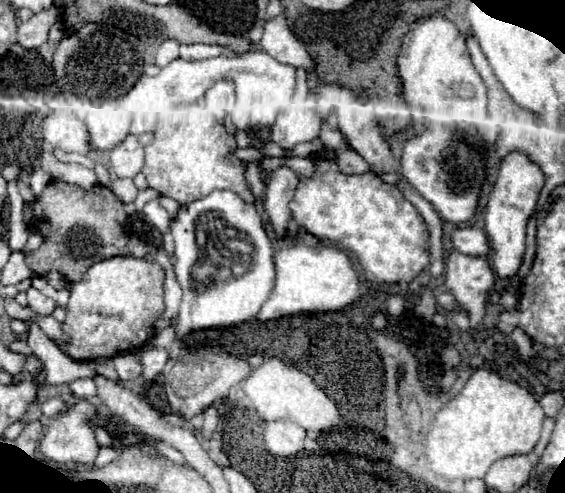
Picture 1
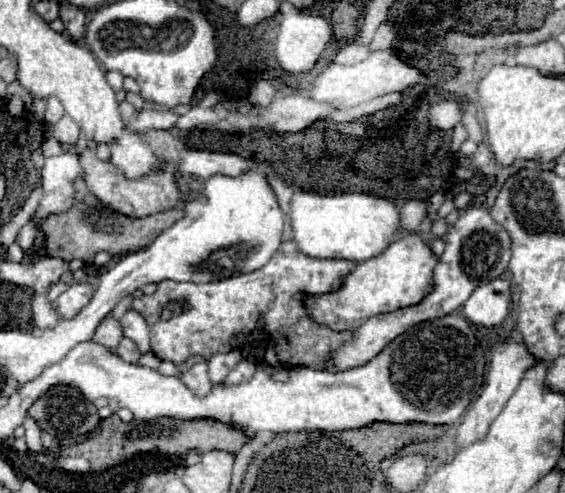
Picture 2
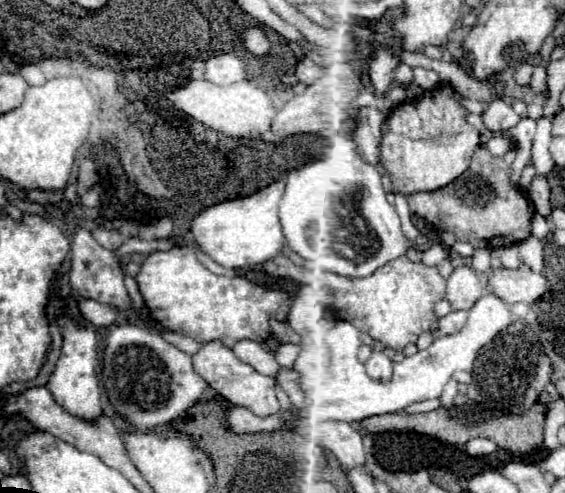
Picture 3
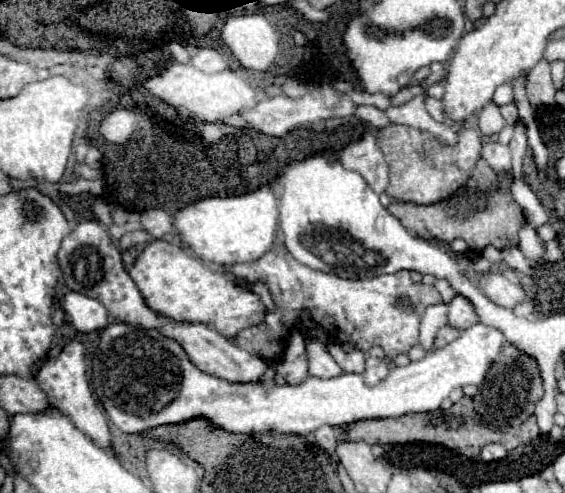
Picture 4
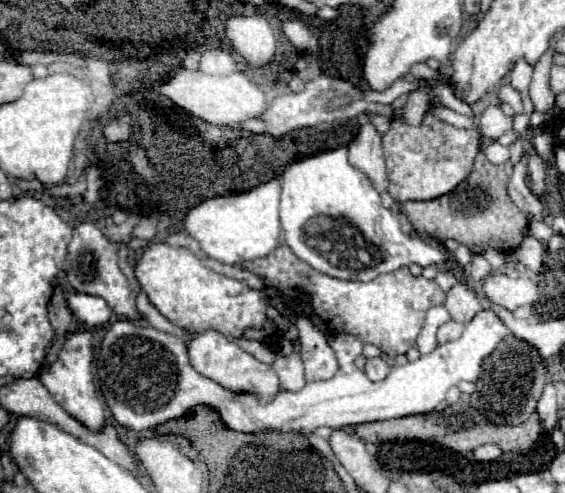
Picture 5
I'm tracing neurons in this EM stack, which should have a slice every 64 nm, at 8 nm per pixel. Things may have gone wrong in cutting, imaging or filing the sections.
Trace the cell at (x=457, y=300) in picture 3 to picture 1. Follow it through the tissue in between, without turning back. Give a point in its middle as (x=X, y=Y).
(x=126, y=160)

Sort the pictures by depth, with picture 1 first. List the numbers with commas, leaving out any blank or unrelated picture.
1, 3, 5, 4, 2

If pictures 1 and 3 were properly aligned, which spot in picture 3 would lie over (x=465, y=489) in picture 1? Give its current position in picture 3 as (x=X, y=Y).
(x=43, y=71)

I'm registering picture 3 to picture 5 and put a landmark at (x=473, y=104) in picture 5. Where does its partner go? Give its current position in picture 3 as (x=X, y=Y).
(x=473, y=98)

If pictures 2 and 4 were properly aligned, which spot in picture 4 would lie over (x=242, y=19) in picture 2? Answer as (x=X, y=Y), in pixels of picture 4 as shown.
(x=309, y=17)

